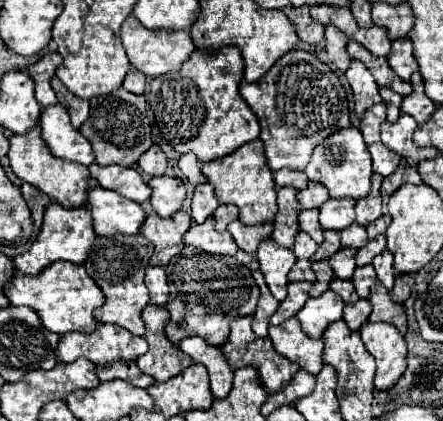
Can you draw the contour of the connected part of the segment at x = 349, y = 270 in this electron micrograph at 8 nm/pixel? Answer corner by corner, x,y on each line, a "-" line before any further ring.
342,247
338,253
334,253
334,257
328,259
332,269
334,269
334,273
336,273
336,277
352,279
352,273
354,273
354,267
356,267
354,255
356,255
356,249

